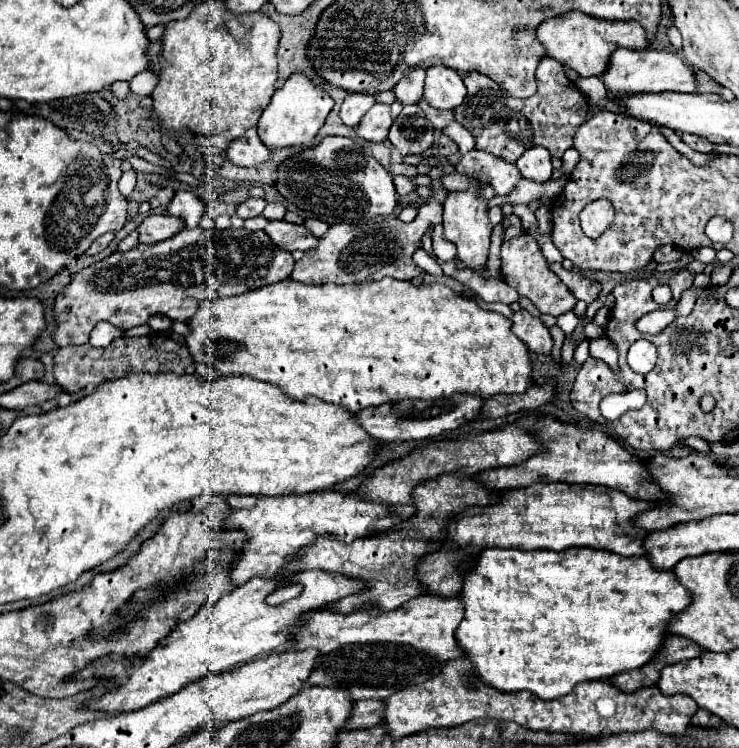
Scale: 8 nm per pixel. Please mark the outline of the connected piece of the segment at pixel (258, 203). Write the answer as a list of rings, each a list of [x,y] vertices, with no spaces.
[[[248,198],[246,202],[242,202],[242,204],[238,206],[236,214],[238,214],[242,220],[254,218],[254,216],[260,216],[260,214],[262,214],[262,210],[264,210],[266,204],[268,204],[268,202],[266,202],[264,198]]]

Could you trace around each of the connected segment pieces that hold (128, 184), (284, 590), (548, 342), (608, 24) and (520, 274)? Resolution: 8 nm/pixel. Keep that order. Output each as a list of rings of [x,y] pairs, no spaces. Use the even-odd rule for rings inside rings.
[[[132,170],[124,172],[118,182],[118,188],[122,195],[127,197],[135,188],[136,173]]]
[[[292,584],[292,586],[282,586],[282,588],[278,588],[276,592],[272,592],[270,596],[268,596],[268,604],[272,604],[272,606],[276,606],[276,604],[282,604],[282,602],[288,602],[288,600],[292,600],[292,598],[296,598],[298,594],[302,592],[302,586],[298,586],[298,584]]]
[[[518,310],[510,316],[510,322],[512,322],[512,332],[526,344],[530,352],[550,354],[554,342],[550,330],[542,324],[540,318],[534,318],[528,310]]]
[[[568,12],[564,16],[546,20],[538,26],[538,40],[546,46],[548,56],[564,66],[570,66],[580,76],[602,76],[608,68],[610,54],[624,46],[632,50],[646,50],[650,40],[636,20],[598,20],[584,12]]]
[[[524,234],[520,238],[512,238],[512,240],[502,242],[502,268],[500,270],[502,270],[502,280],[508,286],[516,288],[518,294],[530,298],[542,314],[550,314],[550,316],[566,314],[578,302],[572,296],[572,292],[562,284],[562,280],[548,268],[546,258],[540,254],[538,242],[530,234]]]

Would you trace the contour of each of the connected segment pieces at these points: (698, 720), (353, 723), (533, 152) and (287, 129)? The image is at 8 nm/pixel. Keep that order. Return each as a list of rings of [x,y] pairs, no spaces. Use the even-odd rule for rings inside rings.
[[[700,708],[700,710],[694,714],[692,724],[694,724],[694,726],[702,726],[702,728],[710,728],[710,726],[718,726],[718,724],[720,724],[720,718],[714,716],[714,714],[710,714],[708,710],[702,710],[702,708]]]
[[[358,700],[346,730],[354,730],[358,726],[378,726],[384,718],[384,708],[384,700]]]
[[[534,146],[526,150],[516,162],[520,174],[534,182],[548,182],[552,176],[552,162],[550,152],[542,146]]]
[[[294,72],[284,82],[284,86],[274,92],[270,106],[262,112],[258,120],[258,134],[268,148],[284,148],[284,146],[298,146],[298,144],[310,146],[316,132],[324,126],[324,120],[330,114],[332,106],[334,100],[330,98],[330,94],[326,94],[316,84],[312,84],[306,74]]]

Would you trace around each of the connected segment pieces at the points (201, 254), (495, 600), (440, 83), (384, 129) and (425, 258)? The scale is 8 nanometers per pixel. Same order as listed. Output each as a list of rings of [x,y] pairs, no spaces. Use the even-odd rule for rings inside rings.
[[[184,228],[176,236],[156,242],[156,244],[136,244],[128,252],[114,252],[108,258],[82,268],[70,284],[62,288],[62,292],[54,300],[54,334],[52,340],[58,348],[70,346],[70,344],[86,344],[92,328],[100,320],[108,320],[120,330],[128,330],[140,324],[146,324],[150,316],[154,314],[166,314],[170,320],[188,322],[192,314],[196,314],[202,300],[218,298],[218,296],[236,296],[242,292],[250,292],[268,284],[282,282],[290,278],[294,270],[294,258],[290,252],[280,250],[266,238],[262,230],[250,232],[246,228],[234,230],[208,230],[202,228]]]
[[[486,548],[472,564],[470,572],[464,576],[464,590],[460,598],[466,604],[466,618],[456,630],[456,638],[462,644],[462,650],[466,652],[466,658],[474,662],[476,666],[476,678],[492,688],[498,688],[502,692],[518,692],[518,690],[530,690],[542,700],[556,700],[574,690],[578,682],[586,680],[602,680],[612,678],[616,674],[634,670],[650,662],[650,658],[662,648],[664,638],[668,636],[666,626],[668,622],[680,614],[690,602],[692,592],[684,588],[676,574],[672,570],[656,570],[646,556],[618,556],[614,552],[596,550],[596,548],[568,548],[562,552],[554,550],[518,550],[518,548]]]
[[[434,64],[426,72],[424,100],[438,110],[452,110],[462,104],[466,86],[462,76],[444,64]]]
[[[374,104],[360,120],[356,134],[368,142],[384,142],[390,126],[392,126],[390,106],[388,104]]]
[[[422,248],[418,249],[413,254],[412,258],[413,262],[423,271],[435,276],[440,276],[443,274],[440,265],[433,258],[430,258],[430,256],[428,256],[428,254]]]

